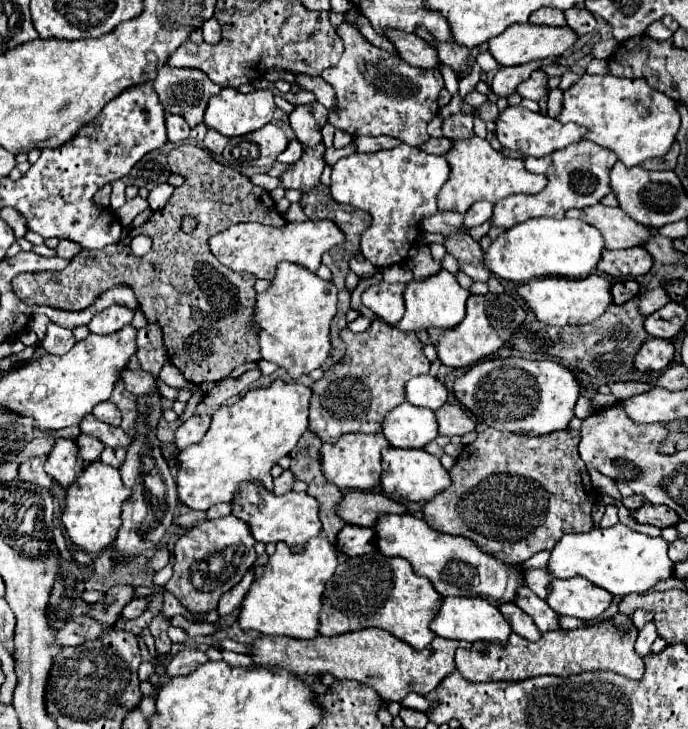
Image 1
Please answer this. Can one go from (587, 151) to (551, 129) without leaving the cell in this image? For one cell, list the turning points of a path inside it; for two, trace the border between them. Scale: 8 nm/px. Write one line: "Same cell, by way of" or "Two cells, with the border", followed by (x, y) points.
Two cells, with the border (525, 159), (529, 157), (543, 158), (548, 154), (557, 153), (558, 150), (566, 149), (568, 146), (579, 144), (580, 142), (583, 142), (586, 138)

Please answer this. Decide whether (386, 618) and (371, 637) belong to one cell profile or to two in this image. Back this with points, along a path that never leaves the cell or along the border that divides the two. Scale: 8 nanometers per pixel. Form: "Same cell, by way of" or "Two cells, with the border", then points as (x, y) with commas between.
Two cells, with the border (319, 635), (332, 637), (345, 634), (346, 632), (361, 630), (362, 628), (383, 628), (419, 651), (424, 650), (437, 635)

